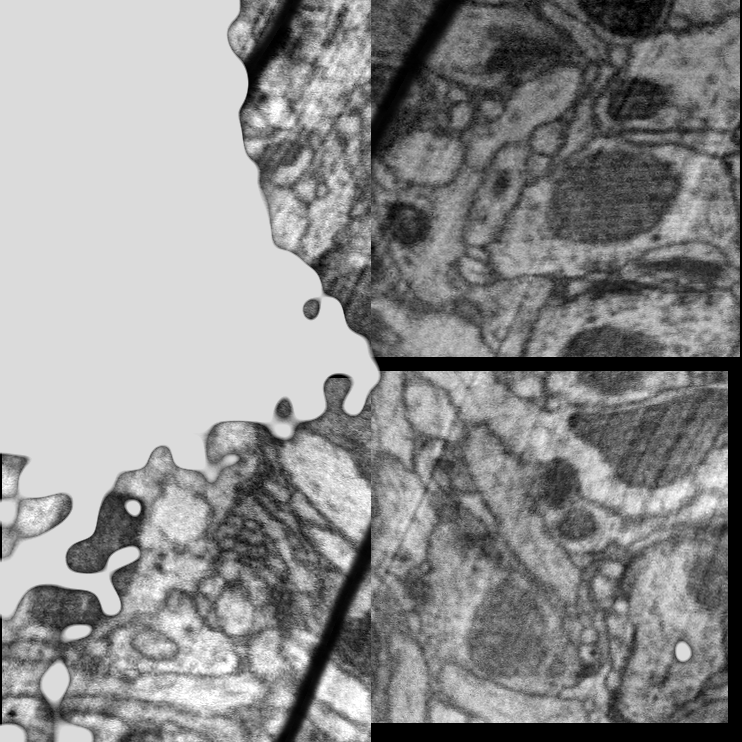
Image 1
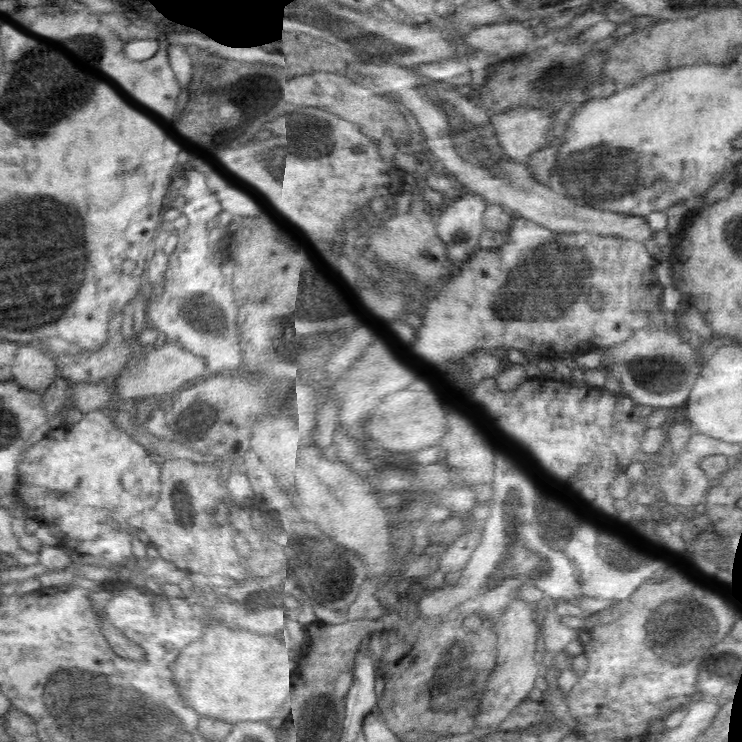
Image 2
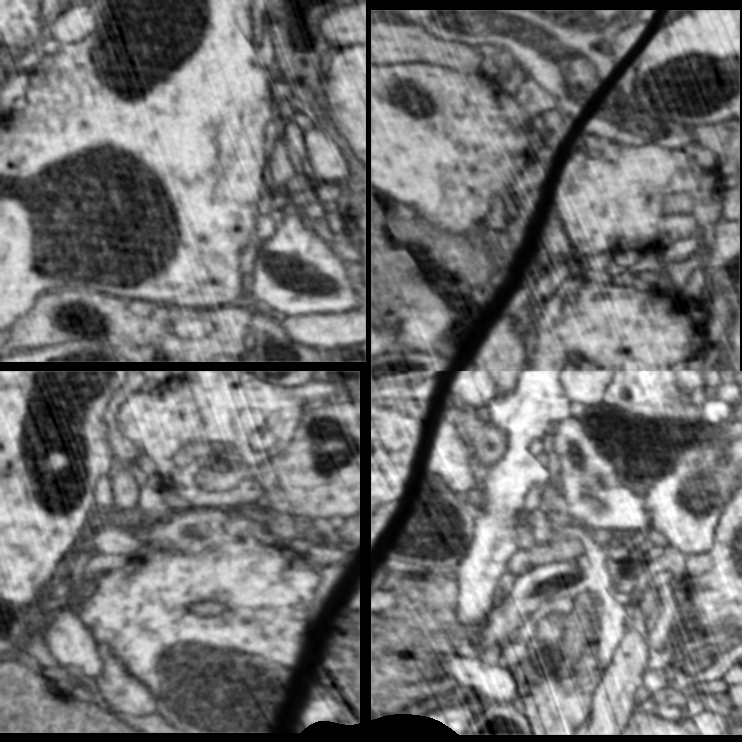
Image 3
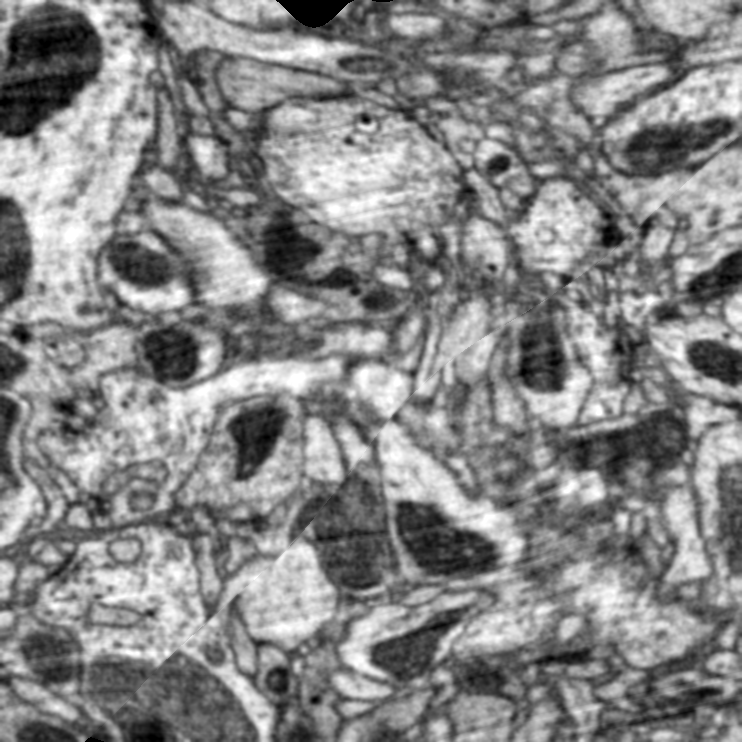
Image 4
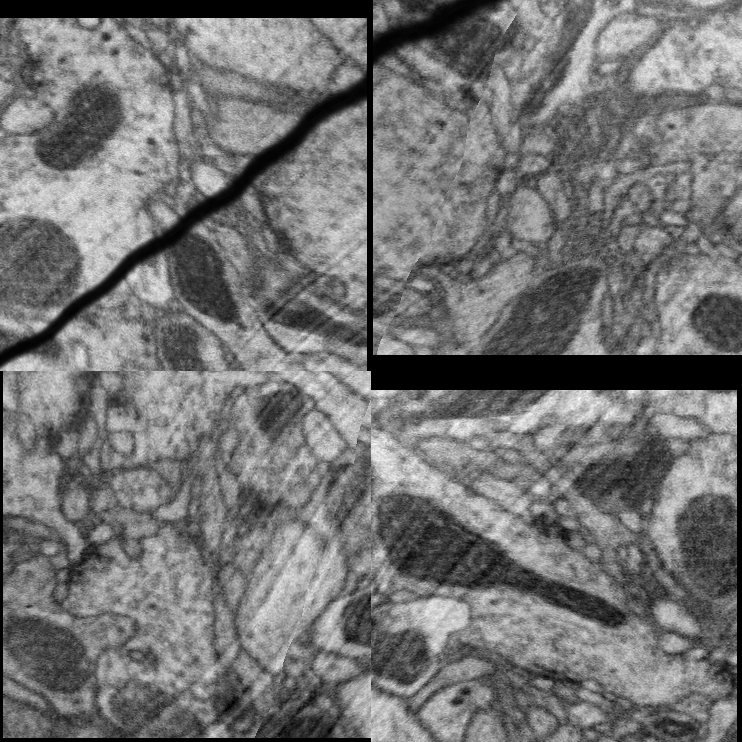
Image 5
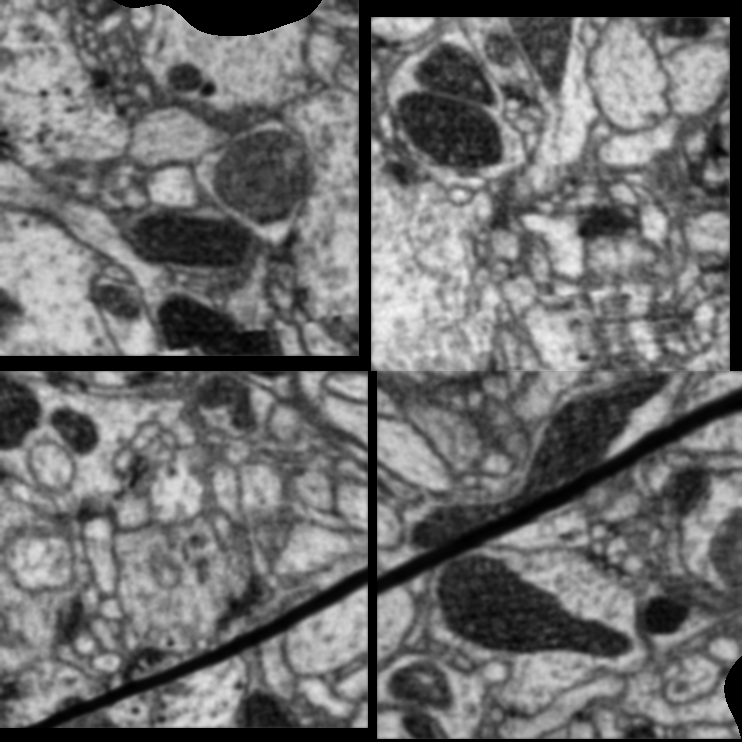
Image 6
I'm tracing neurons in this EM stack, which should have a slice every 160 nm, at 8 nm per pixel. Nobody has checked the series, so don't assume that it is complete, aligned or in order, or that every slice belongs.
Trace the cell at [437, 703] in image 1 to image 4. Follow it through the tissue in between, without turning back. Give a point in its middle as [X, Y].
[345, 682]

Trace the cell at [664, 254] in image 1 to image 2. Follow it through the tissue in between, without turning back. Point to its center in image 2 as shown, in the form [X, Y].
[659, 368]

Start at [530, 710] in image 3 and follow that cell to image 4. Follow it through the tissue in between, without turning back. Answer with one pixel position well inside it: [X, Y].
[482, 721]

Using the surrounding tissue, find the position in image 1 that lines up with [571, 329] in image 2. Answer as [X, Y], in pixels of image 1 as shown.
[629, 243]

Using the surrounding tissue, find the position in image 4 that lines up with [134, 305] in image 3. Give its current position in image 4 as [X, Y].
[13, 329]

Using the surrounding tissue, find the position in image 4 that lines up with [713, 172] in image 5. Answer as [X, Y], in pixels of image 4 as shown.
[709, 220]

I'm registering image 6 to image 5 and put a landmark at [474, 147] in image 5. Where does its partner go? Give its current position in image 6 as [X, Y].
[437, 251]

